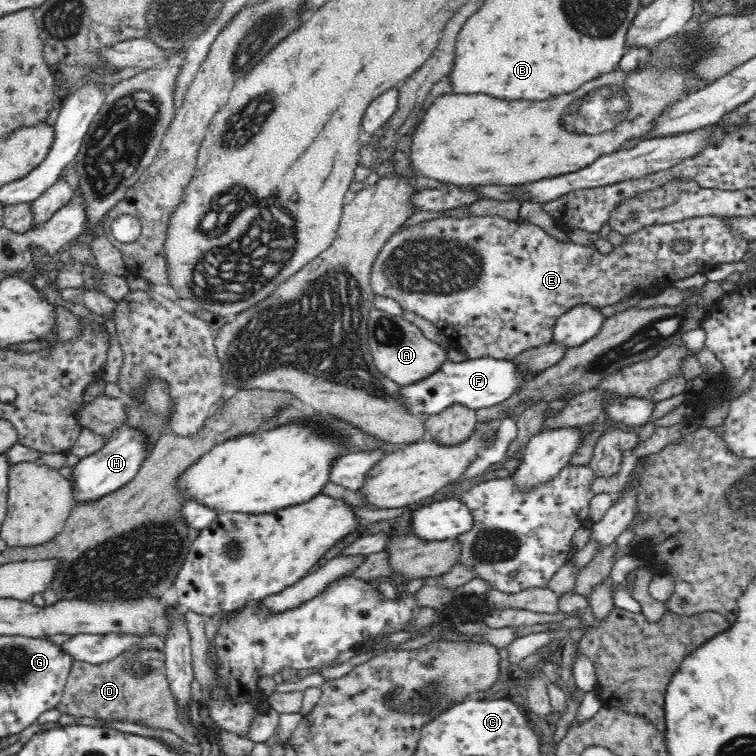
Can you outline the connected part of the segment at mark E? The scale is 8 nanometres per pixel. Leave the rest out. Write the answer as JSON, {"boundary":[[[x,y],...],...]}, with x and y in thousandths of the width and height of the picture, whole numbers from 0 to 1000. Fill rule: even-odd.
{"boundary":[[[614,284],[612,287],[578,287],[571,291],[561,291],[561,294],[553,294],[553,296],[542,296],[542,299],[537,299],[537,302],[529,302],[526,307],[519,310],[516,312],[513,320],[508,323],[508,327],[503,329],[503,333],[500,335],[500,339],[495,343],[495,347],[491,352],[491,361],[488,368],[488,377],[492,380],[492,384],[496,386],[497,390],[505,390],[505,392],[513,392],[516,394],[520,394],[526,402],[530,405],[533,410],[540,410],[544,413],[550,414],[553,418],[562,421],[563,423],[567,423],[577,431],[579,435],[583,437],[590,444],[603,447],[606,450],[606,455],[611,460],[624,460],[624,471],[620,471],[622,475],[628,475],[630,472],[639,472],[639,471],[649,471],[649,472],[669,472],[669,475],[677,475],[683,471],[685,471],[689,466],[697,464],[701,460],[709,460],[721,455],[725,455],[728,451],[731,450],[733,443],[733,431],[735,429],[737,421],[746,415],[755,405],[759,405],[765,401],[783,401],[783,403],[794,403],[804,405],[807,402],[816,401],[819,397],[823,397],[825,392],[833,392],[837,388],[847,385],[847,368],[839,368],[839,365],[860,365],[860,368],[868,368],[868,360],[870,362],[876,362],[878,365],[878,370],[889,370],[892,374],[894,370],[905,370],[905,368],[913,368],[913,365],[919,364],[921,361],[929,361],[933,358],[933,356],[940,354],[944,351],[950,349],[951,347],[978,347],[981,344],[983,337],[988,333],[989,323],[992,323],[995,319],[991,317],[991,315],[985,315],[984,312],[980,312],[980,310],[972,310],[970,304],[967,304],[966,298],[963,298],[963,291],[967,291],[966,287],[958,284],[958,286],[947,286],[947,284],[931,284],[931,286],[917,286],[910,287],[906,290],[899,290],[896,292],[884,292],[882,295],[868,295],[861,298],[849,298],[841,307],[836,307],[836,310],[831,310],[828,313],[828,317],[823,320],[823,323],[817,323],[817,325],[810,325],[810,331],[807,333],[794,333],[790,328],[783,328],[783,325],[775,325],[775,323],[762,323],[762,320],[757,320],[757,317],[741,317],[741,315],[735,315],[735,312],[728,312],[720,302],[714,302],[714,299],[710,299],[709,296],[704,296],[704,294],[696,294],[696,291],[687,288],[687,291],[677,291],[671,290],[663,286],[632,286],[632,284]],[[894,323],[907,323],[913,331],[910,333],[894,333]]]}

